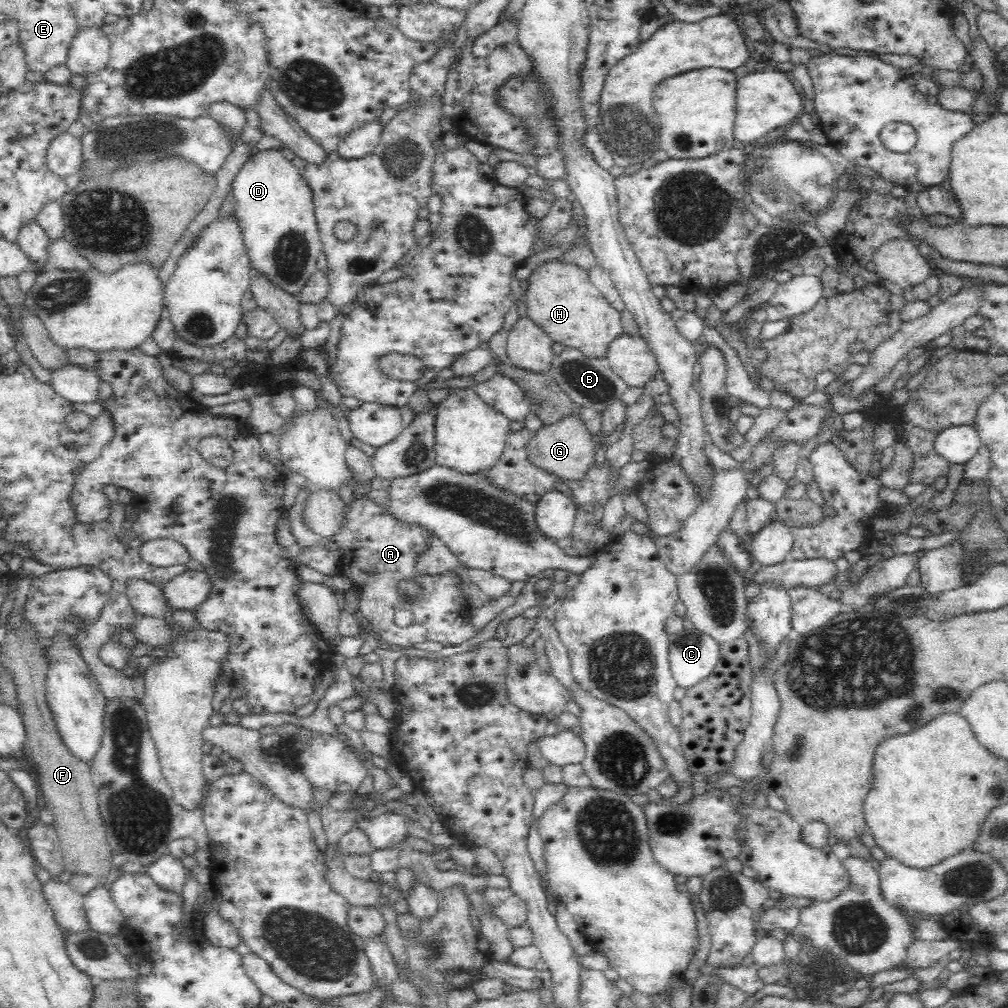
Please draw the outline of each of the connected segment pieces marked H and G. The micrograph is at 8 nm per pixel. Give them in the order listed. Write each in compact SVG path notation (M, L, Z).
M550 259L535 269L527 282L527 317L540 325L554 342L577 348L588 358L604 359L611 342L624 334L621 311L616 310L596 289L587 269Z
M570 415L553 425L544 425L530 436L524 444L524 454L530 464L552 474L560 481L580 484L588 476L588 471L594 466L594 438L585 426L585 421Z

